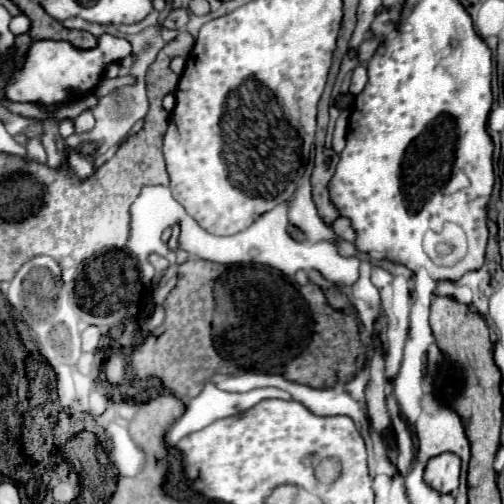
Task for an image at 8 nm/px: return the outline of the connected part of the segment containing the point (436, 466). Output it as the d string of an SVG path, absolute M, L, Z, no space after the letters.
M455 453L431 457L425 467L425 481L439 493L451 493L459 487L461 459Z

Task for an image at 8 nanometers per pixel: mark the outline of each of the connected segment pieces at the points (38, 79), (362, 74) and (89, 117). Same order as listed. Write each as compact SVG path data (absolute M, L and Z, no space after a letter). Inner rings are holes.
M107 33L99 37L97 47L93 49L77 49L67 41L35 41L29 45L21 67L15 65L15 53L17 49L11 47L3 55L5 63L11 69L11 77L5 85L7 99L23 101L23 103L61 105L71 101L73 97L85 97L89 93L95 93L107 65L131 55L131 45L125 39L113 37Z
M357 65L355 71L353 71L353 79L351 79L351 93L357 97L363 91L365 83L367 83L367 67Z
M85 111L83 115L79 115L77 119L75 119L75 133L84 133L87 131L91 131L91 127L95 125L95 119L93 119L93 113L91 111Z

